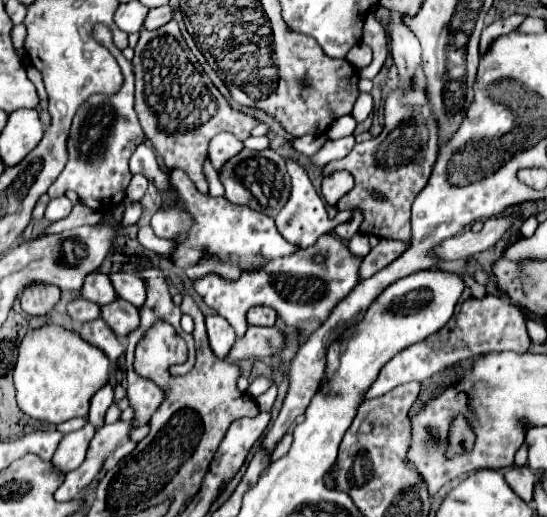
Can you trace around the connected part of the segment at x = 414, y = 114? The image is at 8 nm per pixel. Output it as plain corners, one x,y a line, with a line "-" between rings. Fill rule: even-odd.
416,77
412,85
404,89
396,87
388,93
386,103
384,103
382,133
372,141
364,141
362,145
356,145
346,155
346,171
352,173
354,177
354,189
340,199
338,209
360,209
364,217
360,231
366,235
408,241
410,239
410,205
428,183
432,165
436,163
436,153
438,153
438,125
436,125
436,119
432,119
432,107
426,93
426,85
420,83
420,79
-
374,193
380,193
382,199
376,199

